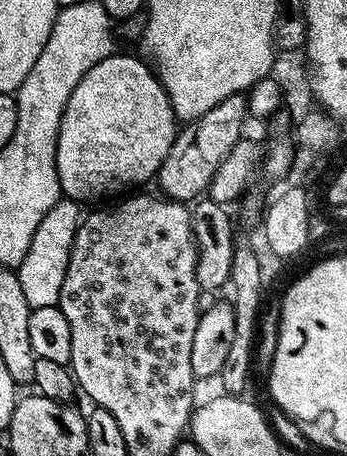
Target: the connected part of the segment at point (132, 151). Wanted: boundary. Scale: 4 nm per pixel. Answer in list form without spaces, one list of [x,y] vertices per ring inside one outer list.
[[[114,53],[112,55],[108,55],[106,59],[100,59],[100,61],[91,69],[87,69],[87,74],[83,76],[83,81],[79,81],[79,85],[75,85],[75,93],[71,93],[71,97],[67,97],[67,109],[63,109],[63,121],[59,125],[59,141],[57,142],[57,172],[59,173],[59,185],[61,186],[62,196],[66,199],[71,199],[76,202],[78,205],[86,205],[85,203],[93,203],[96,199],[105,199],[108,195],[117,195],[120,196],[122,193],[132,192],[134,189],[132,187],[137,187],[140,183],[145,183],[154,178],[156,176],[157,170],[159,169],[159,165],[163,165],[163,157],[167,157],[167,149],[171,149],[171,145],[175,141],[175,137],[177,136],[177,132],[179,130],[179,120],[176,115],[173,113],[173,106],[171,105],[171,101],[167,97],[167,93],[163,89],[163,85],[157,79],[157,73],[153,70],[152,66],[144,58],[138,57],[136,59],[133,55],[120,55],[120,53]]]

